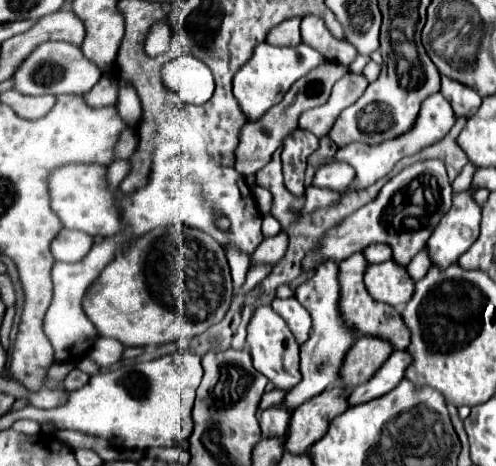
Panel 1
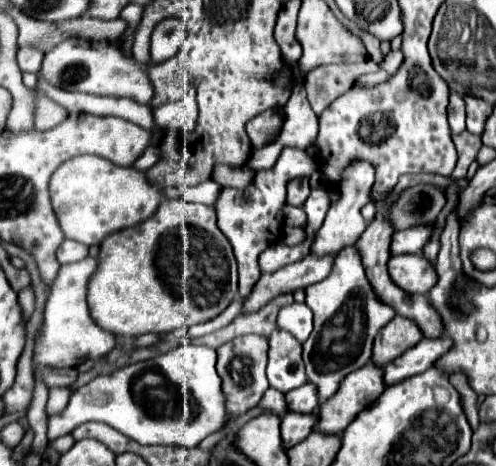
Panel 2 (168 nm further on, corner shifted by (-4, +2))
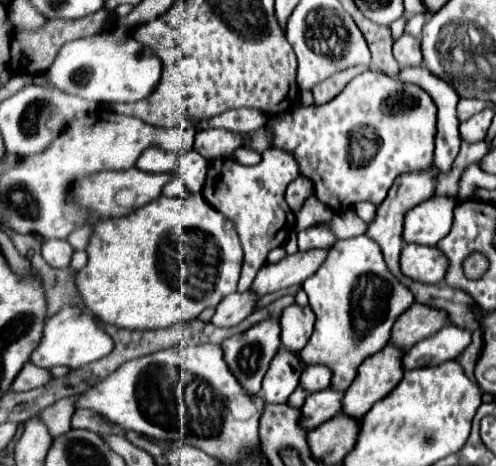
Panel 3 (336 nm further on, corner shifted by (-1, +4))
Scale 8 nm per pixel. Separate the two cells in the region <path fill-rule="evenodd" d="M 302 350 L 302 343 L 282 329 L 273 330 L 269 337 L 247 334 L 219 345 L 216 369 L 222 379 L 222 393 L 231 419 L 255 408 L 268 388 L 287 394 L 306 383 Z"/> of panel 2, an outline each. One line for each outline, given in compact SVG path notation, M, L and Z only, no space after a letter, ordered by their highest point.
M282 329L273 330L268 343L265 372L269 388L287 394L306 383L302 343Z
M247 334L217 347L216 369L222 379L222 393L226 397L226 408L231 419L239 418L255 408L267 393L269 383L266 377L267 349L269 337Z

